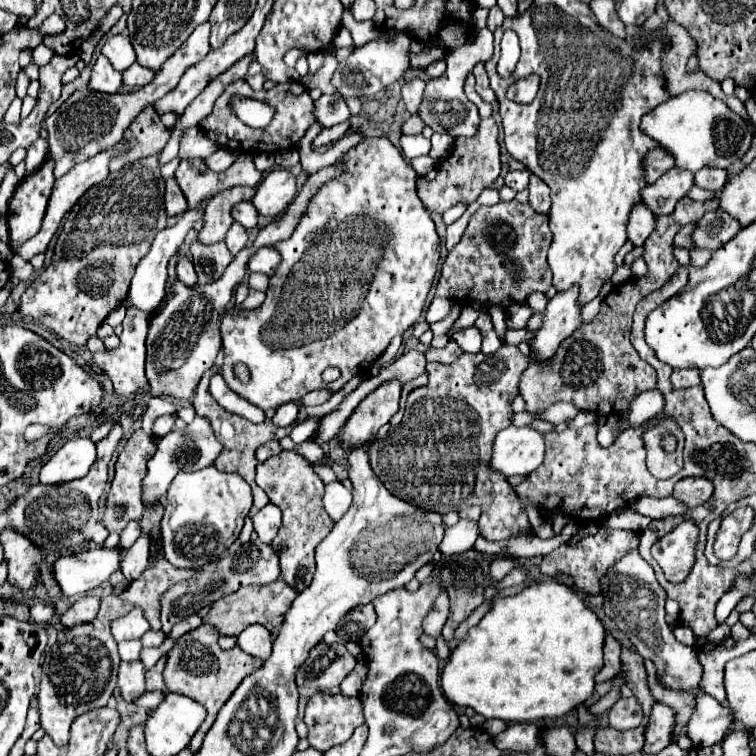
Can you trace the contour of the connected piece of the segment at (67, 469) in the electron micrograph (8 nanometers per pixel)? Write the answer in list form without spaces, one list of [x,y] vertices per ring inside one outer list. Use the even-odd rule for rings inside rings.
[[[70,438],[40,470],[42,484],[62,484],[84,478],[96,460],[96,446],[90,438]]]

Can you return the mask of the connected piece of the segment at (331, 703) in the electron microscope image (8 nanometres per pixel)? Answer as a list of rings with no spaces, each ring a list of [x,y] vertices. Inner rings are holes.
[[[316,692],[308,700],[304,722],[310,730],[310,746],[326,752],[338,744],[344,744],[352,732],[364,724],[362,702],[360,698],[348,698],[342,694],[330,696]]]

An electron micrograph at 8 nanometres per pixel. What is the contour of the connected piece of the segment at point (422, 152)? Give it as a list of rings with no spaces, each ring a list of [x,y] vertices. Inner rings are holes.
[[[422,134],[416,136],[402,136],[400,138],[400,146],[406,158],[418,158],[418,156],[426,156],[430,152],[430,140],[424,138]]]

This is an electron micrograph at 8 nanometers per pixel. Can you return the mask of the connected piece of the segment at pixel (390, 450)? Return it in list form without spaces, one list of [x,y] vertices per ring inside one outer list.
[[[510,344],[490,356],[464,352],[452,364],[428,362],[430,382],[408,394],[400,426],[390,428],[382,440],[370,446],[370,466],[380,482],[396,498],[438,514],[478,504],[482,508],[480,534],[486,540],[506,540],[520,534],[530,526],[528,516],[514,488],[488,462],[496,434],[512,424],[514,410],[510,404],[518,396],[518,380],[526,366],[528,358]]]

